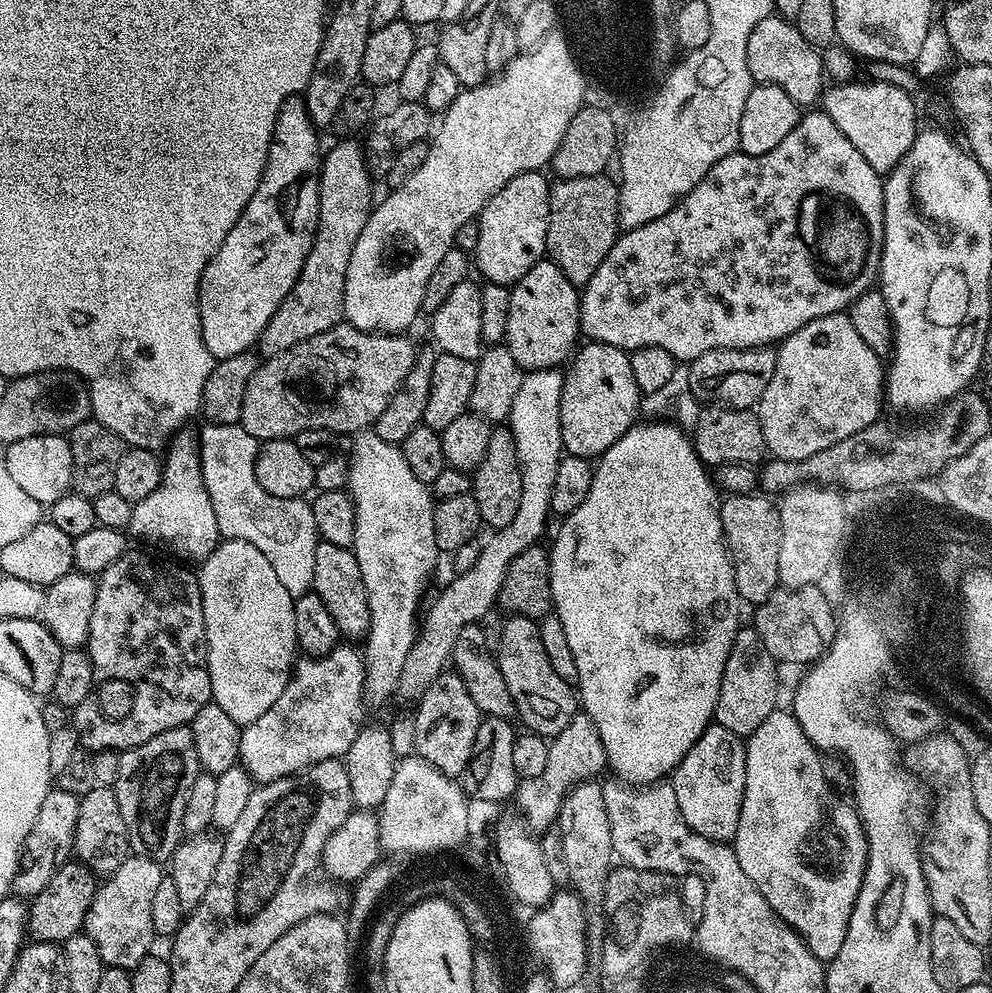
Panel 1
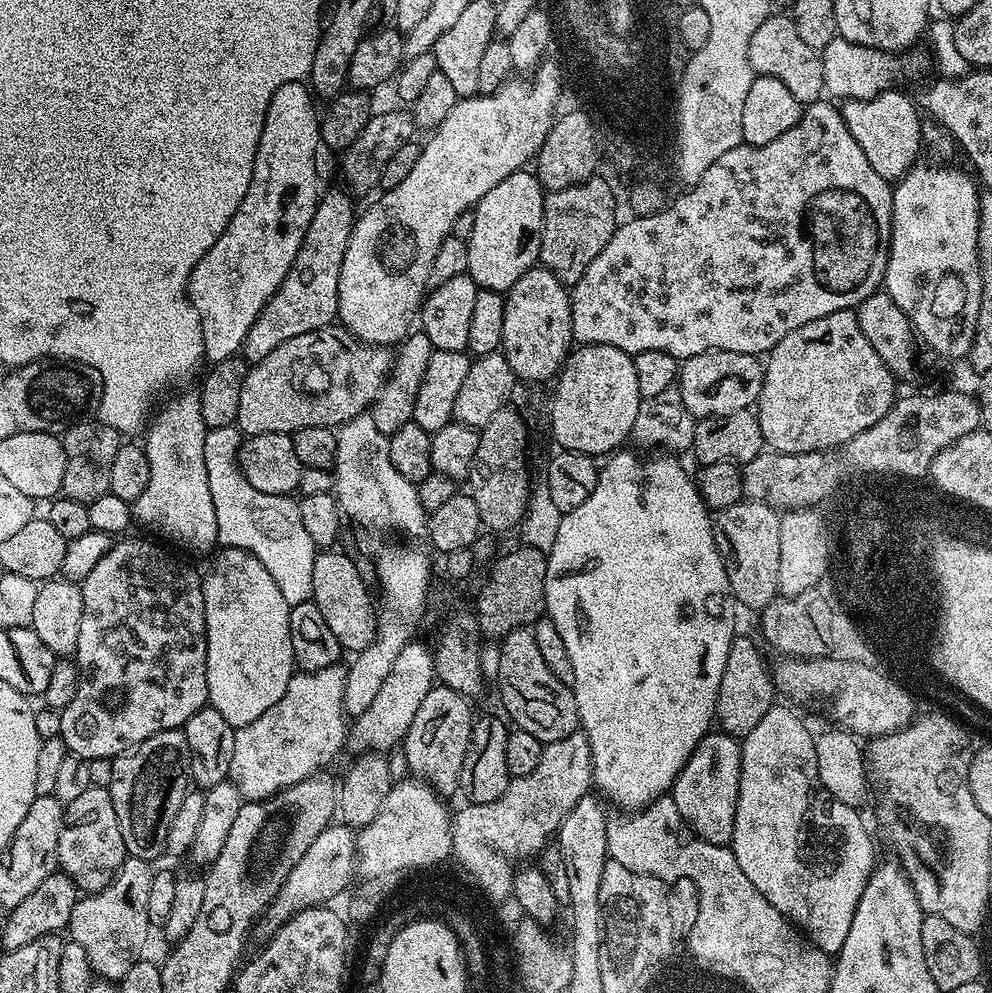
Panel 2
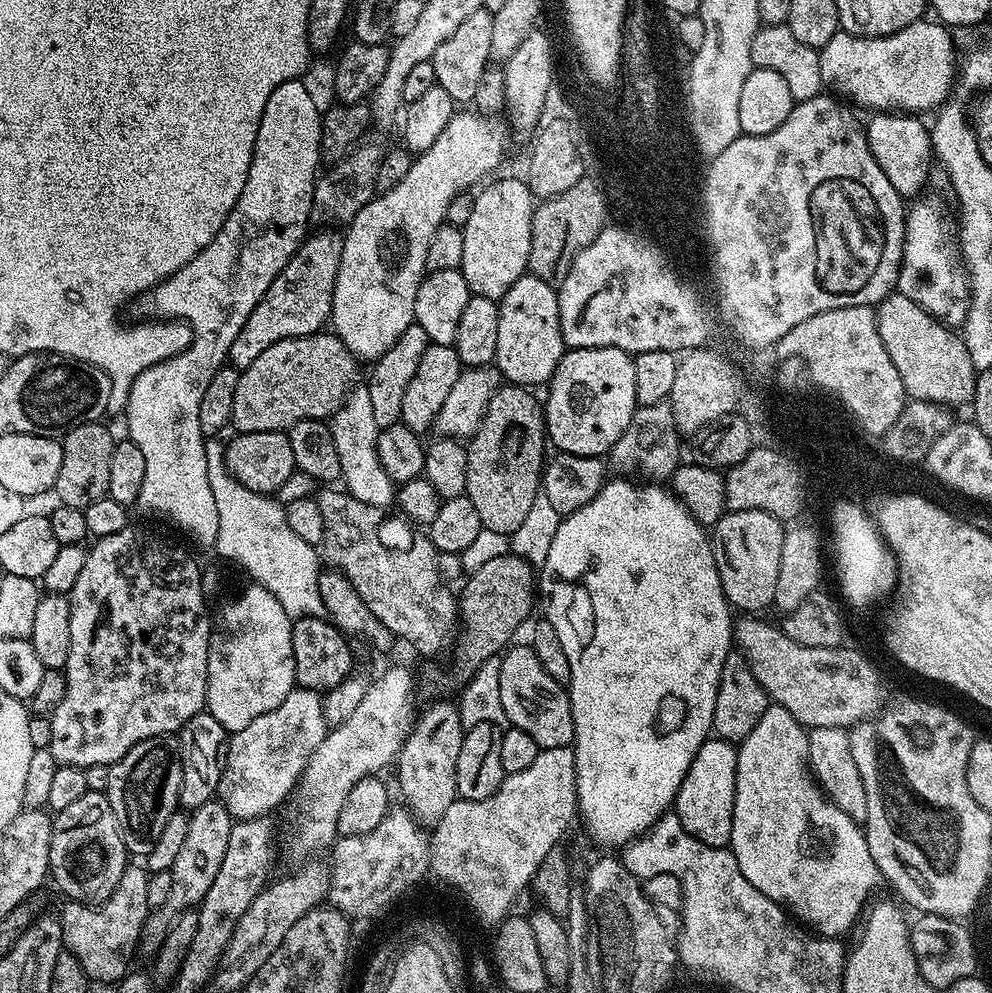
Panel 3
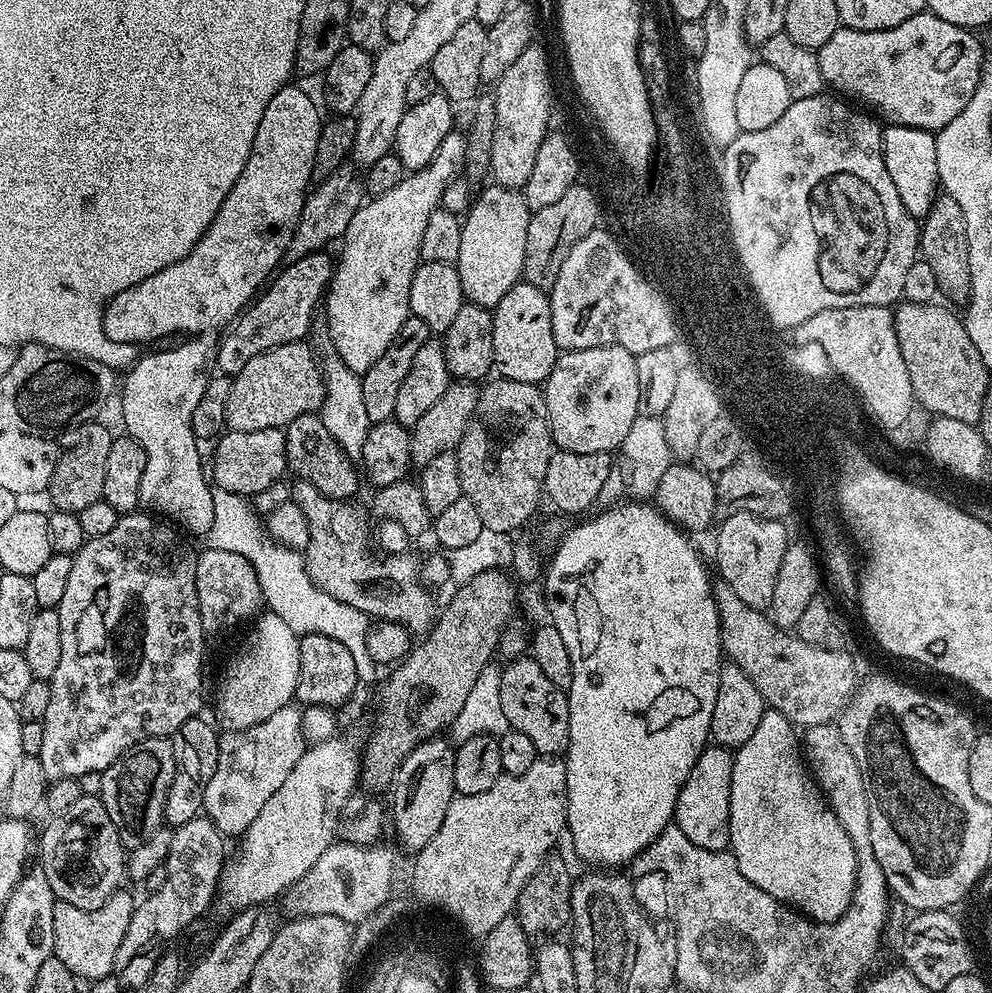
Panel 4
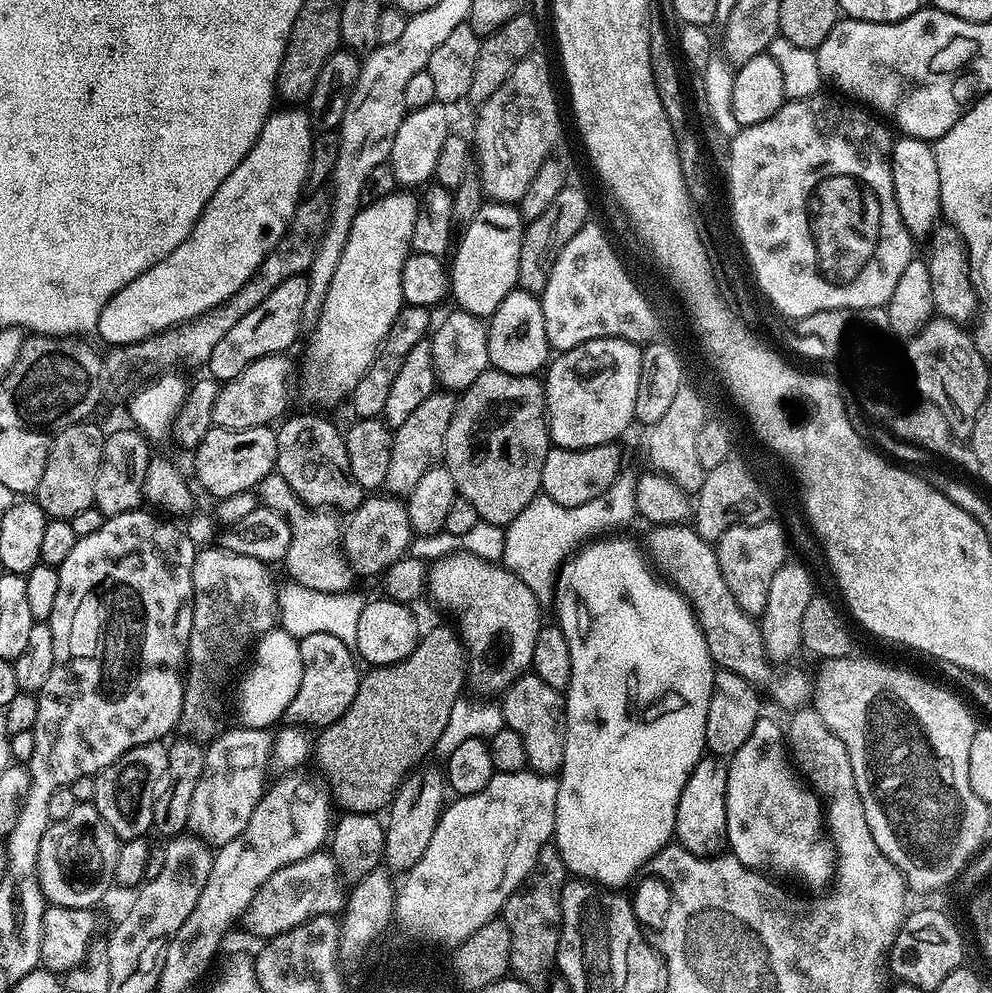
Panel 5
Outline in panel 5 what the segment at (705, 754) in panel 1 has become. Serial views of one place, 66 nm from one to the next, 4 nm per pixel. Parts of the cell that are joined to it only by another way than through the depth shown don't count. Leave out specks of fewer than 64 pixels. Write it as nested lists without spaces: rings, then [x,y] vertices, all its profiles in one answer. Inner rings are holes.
[[[711,754],[694,766],[690,778],[686,782],[686,790],[682,790],[682,798],[678,798],[678,814],[676,815],[675,843],[682,845],[695,856],[719,856],[728,848],[728,831],[726,830],[726,778],[728,766],[723,759]]]

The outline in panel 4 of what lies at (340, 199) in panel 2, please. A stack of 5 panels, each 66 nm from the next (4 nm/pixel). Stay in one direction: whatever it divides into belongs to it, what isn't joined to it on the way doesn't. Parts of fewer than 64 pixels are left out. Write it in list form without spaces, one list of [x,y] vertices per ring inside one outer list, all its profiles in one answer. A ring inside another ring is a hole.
[[[324,250],[311,252],[302,258],[285,263],[271,277],[267,287],[236,317],[231,327],[219,337],[219,339],[221,338],[220,344],[218,340],[214,348],[214,362],[216,366],[219,366],[218,370],[223,375],[235,376],[240,373],[246,362],[250,362],[250,358],[254,358],[254,354],[262,354],[274,346],[282,346],[295,340],[303,341],[307,337],[310,326],[312,325],[312,318],[317,315],[319,309],[316,307],[319,304],[321,307],[322,301],[325,299],[328,291],[328,286],[332,283],[334,260],[333,257],[328,257],[328,254]]]

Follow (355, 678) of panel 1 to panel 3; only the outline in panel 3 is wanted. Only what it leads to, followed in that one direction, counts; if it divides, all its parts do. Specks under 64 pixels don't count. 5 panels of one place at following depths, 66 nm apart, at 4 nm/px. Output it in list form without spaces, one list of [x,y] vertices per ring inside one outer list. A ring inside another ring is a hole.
[[[297,686],[290,694],[286,694],[286,698],[282,698],[282,706],[274,706],[270,714],[262,714],[262,718],[254,718],[250,726],[242,726],[242,730],[231,733],[222,752],[218,799],[226,806],[233,821],[253,820],[258,816],[272,814],[284,798],[293,793],[308,759],[314,754],[314,750],[318,750],[329,731],[328,722],[324,720],[321,693]]]

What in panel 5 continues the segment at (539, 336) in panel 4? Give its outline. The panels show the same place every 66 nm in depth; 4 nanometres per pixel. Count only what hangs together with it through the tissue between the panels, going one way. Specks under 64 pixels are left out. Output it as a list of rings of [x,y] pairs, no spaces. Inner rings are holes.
[[[513,290],[510,294],[506,294],[506,298],[502,298],[498,310],[494,310],[494,314],[487,321],[487,325],[488,362],[491,367],[515,376],[536,376],[539,373],[539,368],[541,367],[541,371],[549,363],[550,349],[546,338],[546,318],[542,318],[542,306],[537,293]]]

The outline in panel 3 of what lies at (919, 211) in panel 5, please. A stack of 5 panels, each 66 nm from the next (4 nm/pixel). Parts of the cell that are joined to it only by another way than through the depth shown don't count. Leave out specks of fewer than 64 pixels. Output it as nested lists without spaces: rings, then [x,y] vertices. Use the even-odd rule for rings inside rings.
[[[876,112],[872,121],[867,121],[868,145],[882,166],[882,174],[890,178],[890,186],[898,190],[902,198],[919,197],[925,191],[928,172],[934,165],[932,150],[932,134],[927,123],[923,124],[921,117],[916,114],[903,112]]]

